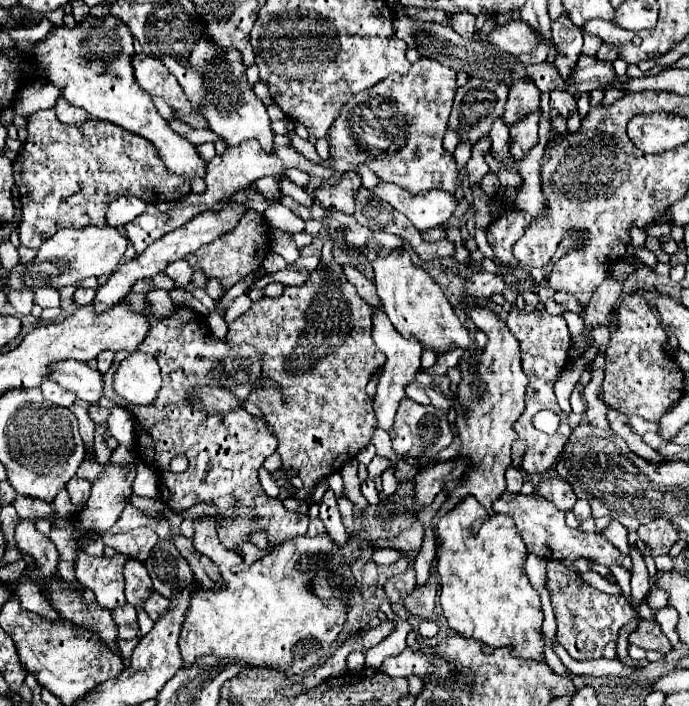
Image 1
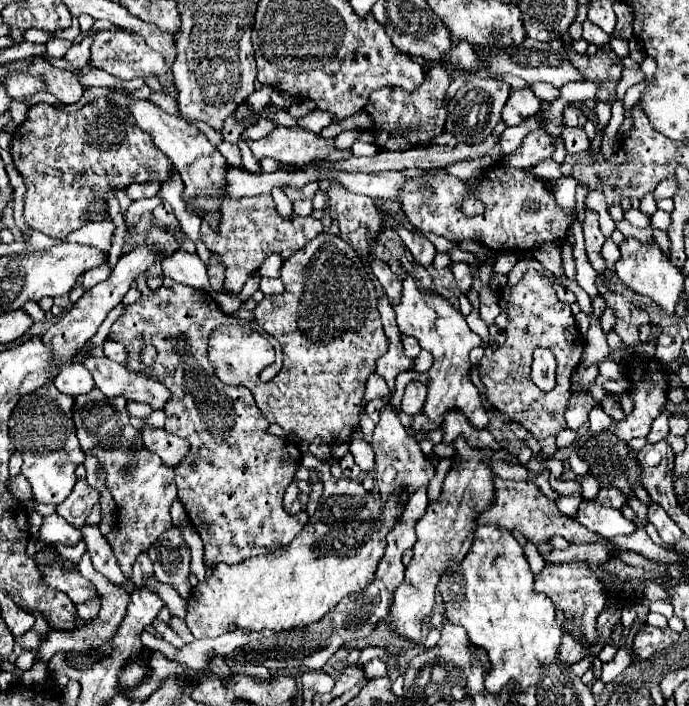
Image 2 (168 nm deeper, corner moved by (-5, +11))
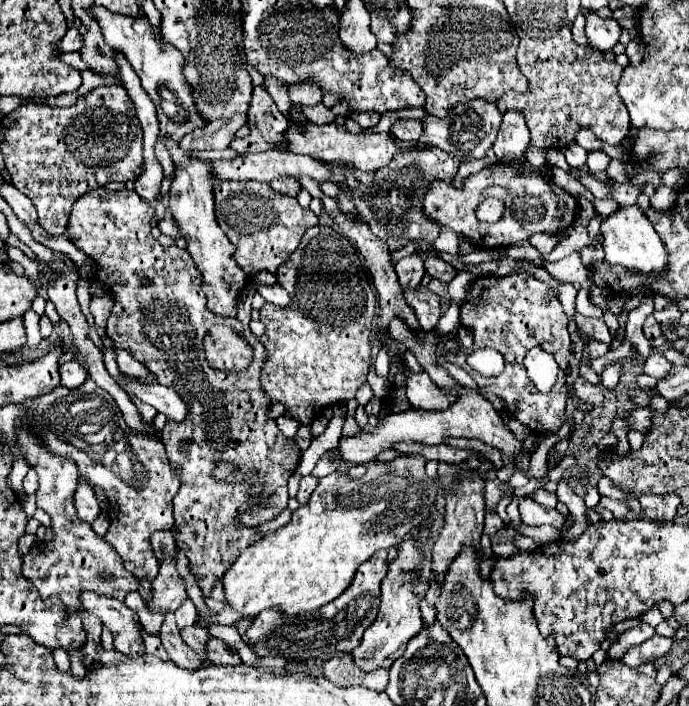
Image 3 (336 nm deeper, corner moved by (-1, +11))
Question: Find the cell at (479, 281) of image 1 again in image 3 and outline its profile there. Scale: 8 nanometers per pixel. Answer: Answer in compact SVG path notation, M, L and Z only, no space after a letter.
M429 256L429 258L425 260L425 274L429 274L431 278L437 278L437 280L441 280L441 282L451 282L457 272L455 272L455 268L453 268L451 264L447 264L445 260Z

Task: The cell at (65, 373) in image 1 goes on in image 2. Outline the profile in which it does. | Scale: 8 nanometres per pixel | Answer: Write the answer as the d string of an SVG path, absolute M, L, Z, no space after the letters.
M89 356L83 362L85 368L89 368L95 386L105 394L105 396L125 396L127 400L137 400L145 402L151 408L163 408L163 404L169 398L169 390L147 376L133 374L125 370L123 364L111 362L109 358L93 358Z

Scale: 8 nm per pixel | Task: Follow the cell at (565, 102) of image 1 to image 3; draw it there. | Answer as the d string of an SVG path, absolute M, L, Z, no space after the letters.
M581 128L579 134L577 134L577 144L583 146L587 152L593 152L593 150L603 150L601 148L601 142L595 138L595 134L591 134L591 130L587 128Z

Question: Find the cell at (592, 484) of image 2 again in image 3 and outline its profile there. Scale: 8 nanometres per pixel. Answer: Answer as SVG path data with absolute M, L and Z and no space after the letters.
M601 496L598 505L601 508L611 511L614 518L620 519L630 511L630 508L625 502L617 501L618 500L613 500L608 497Z

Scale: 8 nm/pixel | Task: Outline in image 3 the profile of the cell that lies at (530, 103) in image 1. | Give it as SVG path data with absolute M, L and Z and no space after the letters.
M519 112L503 114L503 122L493 144L493 152L503 164L517 164L523 162L525 152L529 148L529 128L525 126L525 118Z

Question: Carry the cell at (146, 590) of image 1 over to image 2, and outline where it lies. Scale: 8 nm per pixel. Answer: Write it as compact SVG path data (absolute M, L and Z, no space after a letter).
M147 576L145 578L145 584L143 588L155 588L155 592L159 592L159 598L169 606L169 612L171 616L179 616L179 618L185 618L185 608L187 608L187 602L167 584L155 580L155 576Z

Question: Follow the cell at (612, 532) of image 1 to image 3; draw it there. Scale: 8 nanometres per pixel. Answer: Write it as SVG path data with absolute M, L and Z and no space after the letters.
M523 498L519 502L519 516L521 516L521 522L527 526L551 524L551 526L561 530L565 524L565 516L561 516L557 510L549 510L545 506L533 502L531 498Z

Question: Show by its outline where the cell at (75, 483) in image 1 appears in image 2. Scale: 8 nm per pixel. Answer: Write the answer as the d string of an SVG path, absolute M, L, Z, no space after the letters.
M77 480L67 500L63 500L57 506L57 514L63 516L71 526L81 528L97 500L99 500L99 492L93 486L89 486L87 480Z

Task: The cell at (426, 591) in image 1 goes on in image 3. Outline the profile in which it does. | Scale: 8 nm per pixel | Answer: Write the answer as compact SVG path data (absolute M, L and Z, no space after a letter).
M413 538L403 540L397 560L389 564L389 572L381 582L381 606L375 622L365 630L361 646L357 646L351 654L355 658L355 664L363 672L373 672L379 668L391 668L391 664L403 656L407 640L411 640L421 628L423 618L419 610L419 602L425 596L429 588L429 580L419 576L417 566L423 562L423 550L415 544Z

